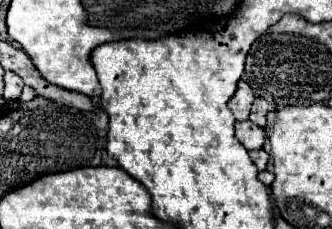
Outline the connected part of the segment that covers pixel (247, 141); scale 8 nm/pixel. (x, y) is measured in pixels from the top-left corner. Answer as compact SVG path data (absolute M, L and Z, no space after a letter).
M235 122L235 138L247 148L247 150L259 150L265 142L263 128L255 126L253 122Z

